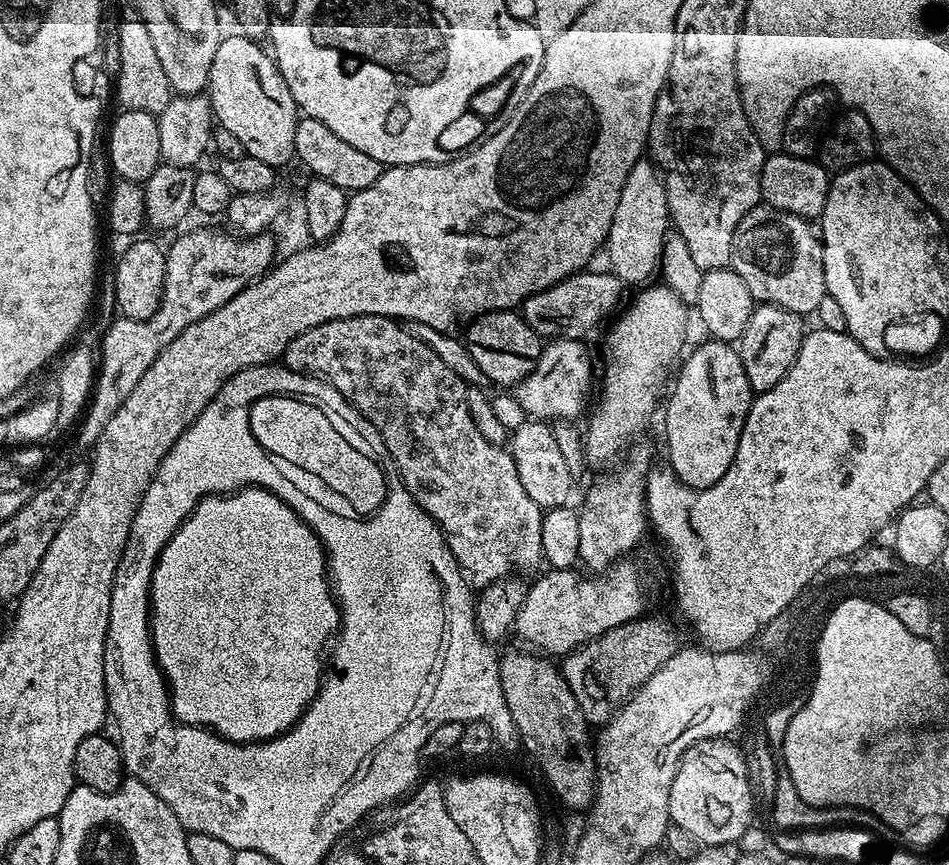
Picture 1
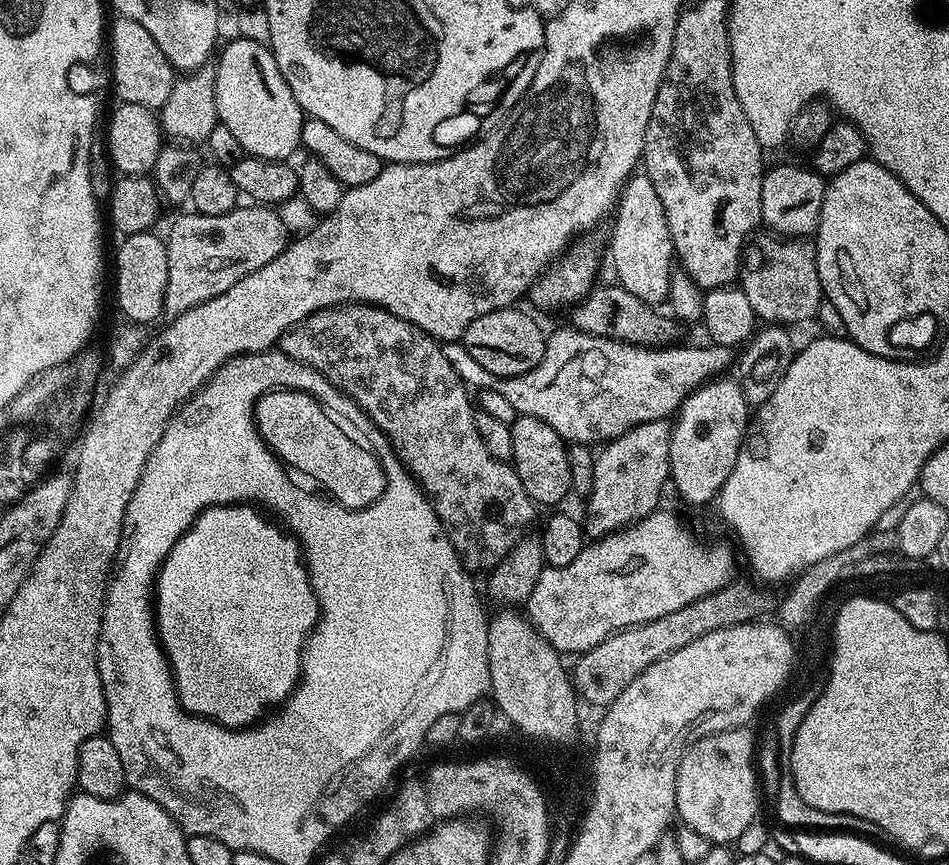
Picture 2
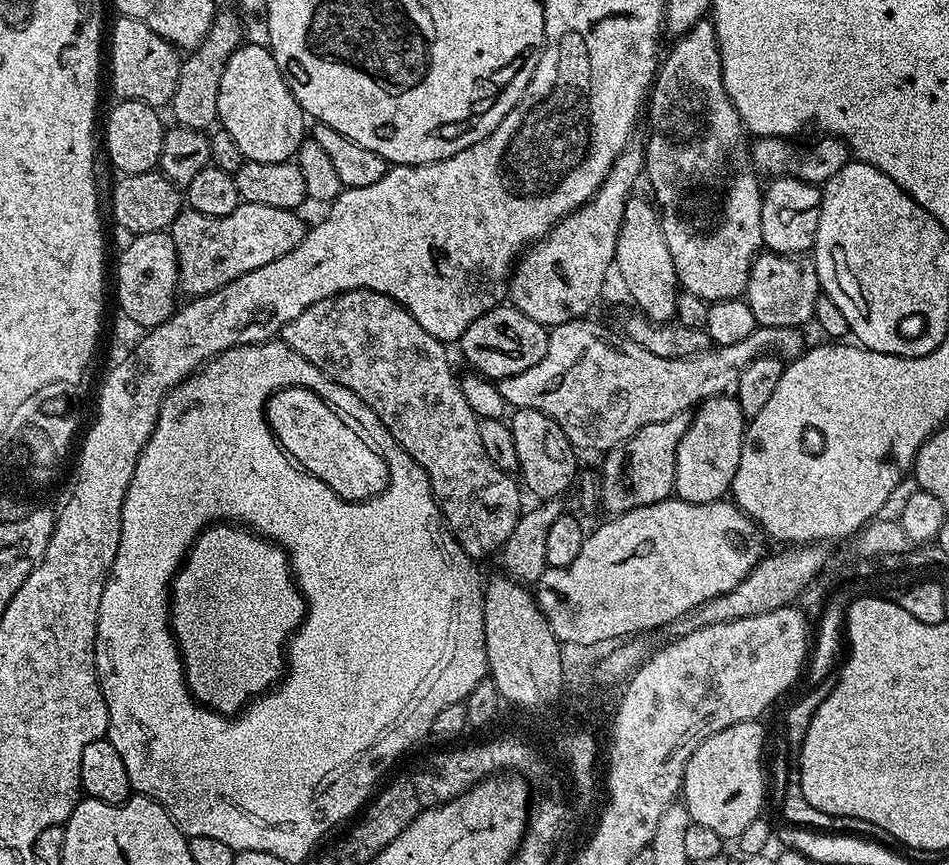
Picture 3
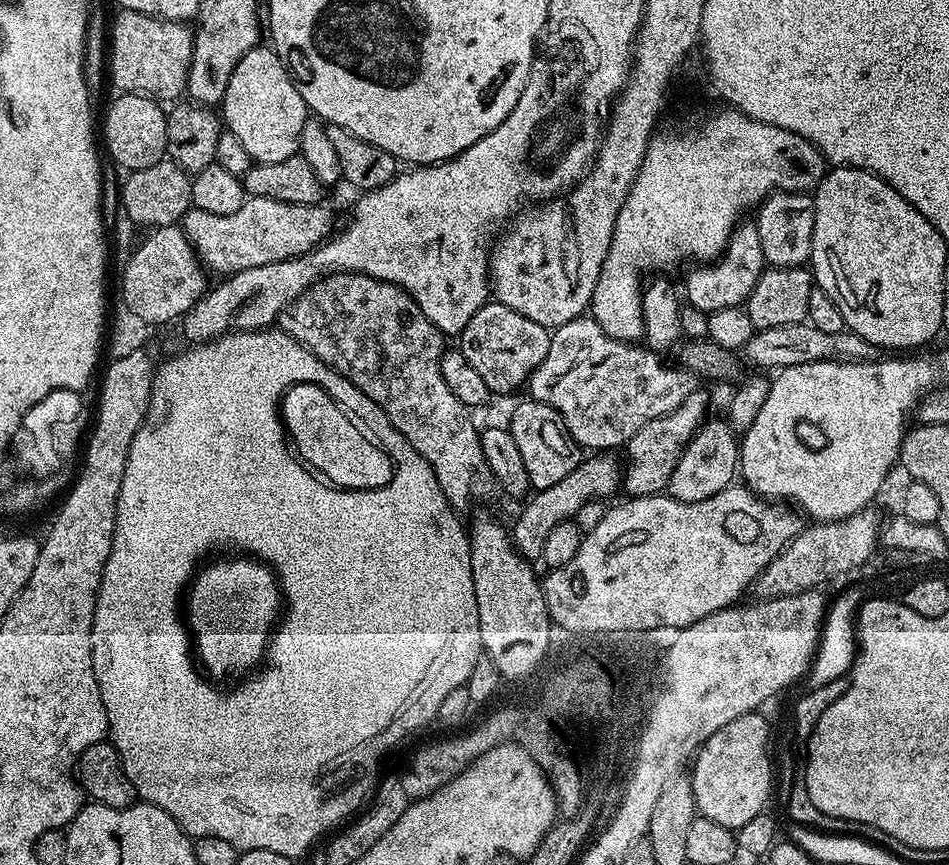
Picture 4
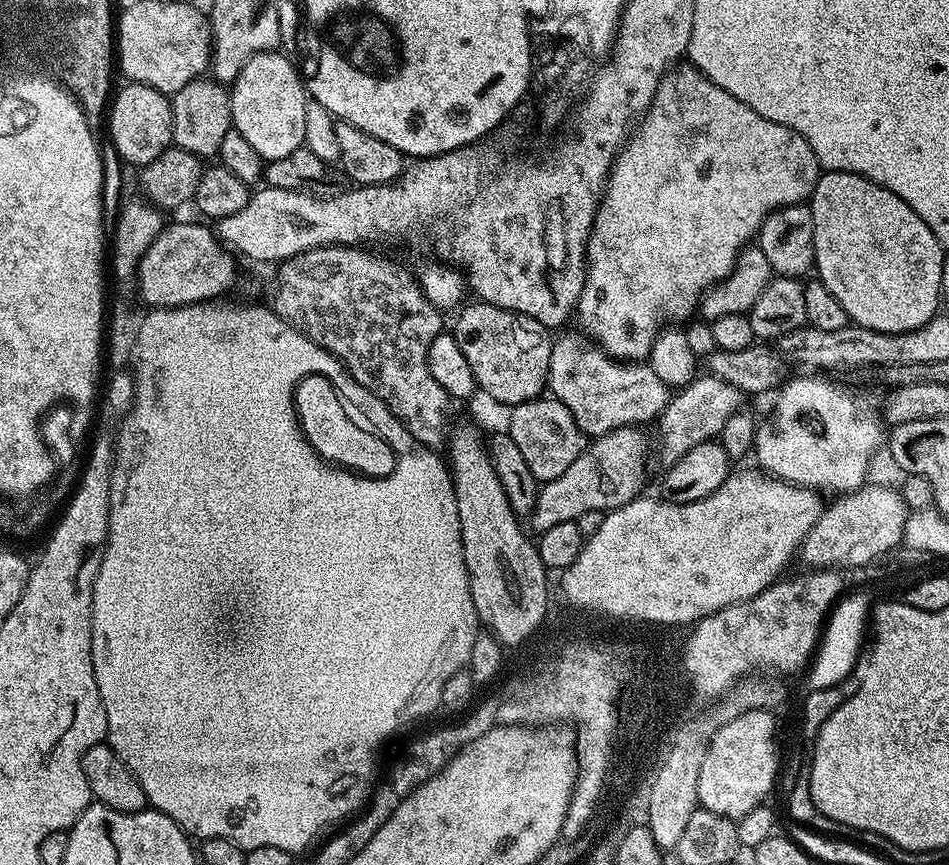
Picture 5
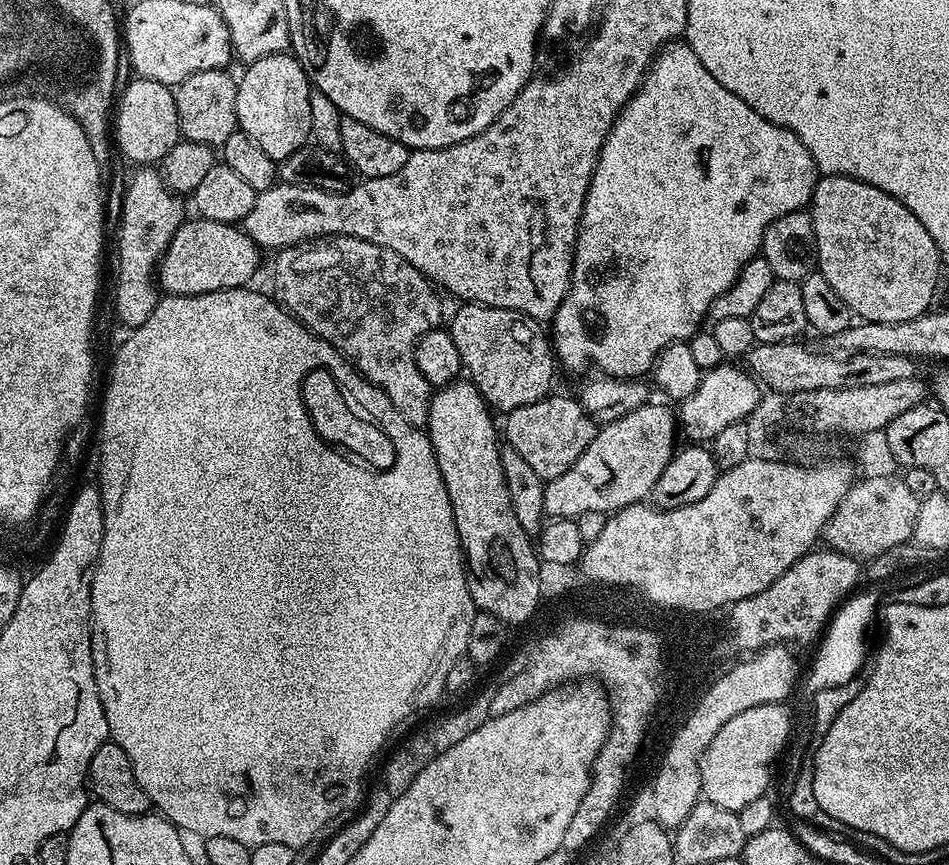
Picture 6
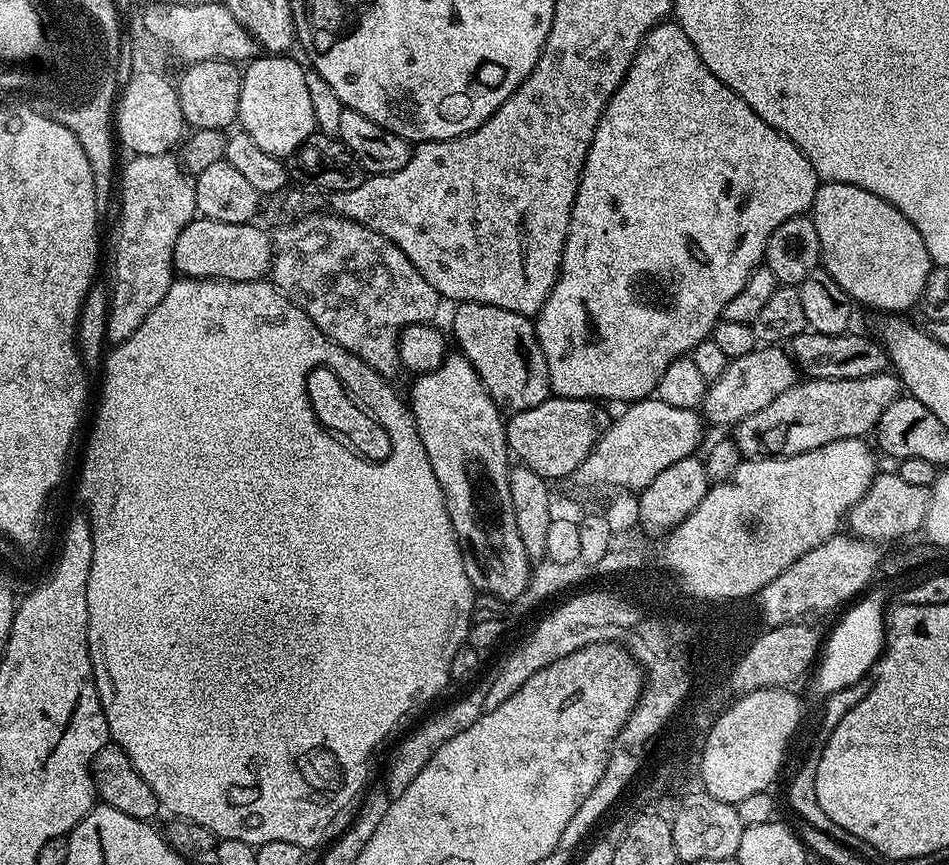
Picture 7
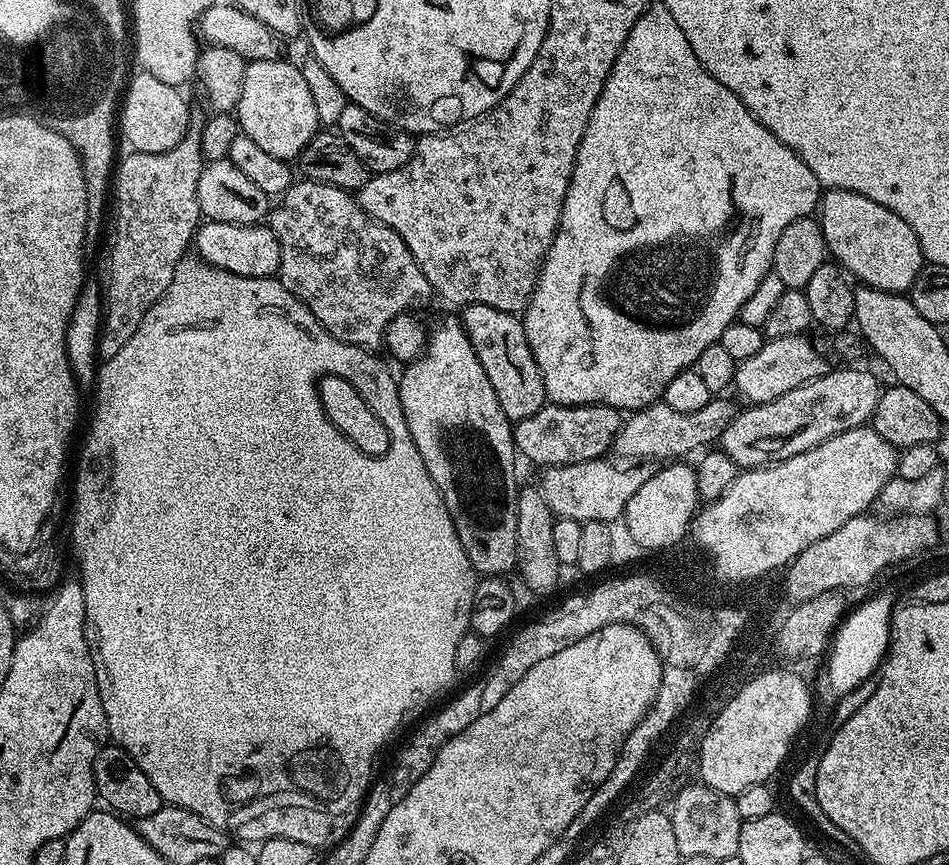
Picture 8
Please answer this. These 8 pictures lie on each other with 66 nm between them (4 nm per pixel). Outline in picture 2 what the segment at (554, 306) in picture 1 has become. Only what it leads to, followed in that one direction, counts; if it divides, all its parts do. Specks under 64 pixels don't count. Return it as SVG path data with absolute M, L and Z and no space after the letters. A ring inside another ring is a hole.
M611 282L605 288L593 287L592 291L571 309L571 327L579 332L589 332L595 336L610 336L623 340L625 344L638 344L649 348L667 348L675 345L682 331L681 325L671 315L657 310L653 305L634 298L630 290Z

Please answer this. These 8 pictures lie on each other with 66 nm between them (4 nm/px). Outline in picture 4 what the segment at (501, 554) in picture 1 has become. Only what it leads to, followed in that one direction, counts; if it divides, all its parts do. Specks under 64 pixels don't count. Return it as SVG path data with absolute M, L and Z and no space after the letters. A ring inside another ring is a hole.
M333 272L331 276L324 276L310 285L298 299L292 301L281 312L278 324L279 327L284 327L281 329L287 335L294 337L298 344L311 352L315 359L326 362L326 366L330 366L338 374L350 378L350 382L354 382L354 386L358 386L358 390L362 390L362 394L366 394L366 398L374 398L374 402L378 402L382 406L386 418L390 418L390 422L398 430L398 434L402 434L402 438L406 438L406 442L410 442L410 446L414 446L414 450L418 450L418 454L422 454L422 458L426 458L426 462L430 462L430 466L434 470L434 478L438 478L438 486L442 486L442 494L446 494L446 498L451 502L453 508L463 510L471 502L472 496L478 495L483 490L484 483L489 483L490 473L486 466L486 458L482 454L480 432L472 425L473 413L462 402L458 402L458 398L454 398L450 386L446 386L446 378L442 378L440 359L444 357L446 351L445 333L439 332L430 322L430 318L426 318L426 314L422 314L418 302L405 288L385 280L376 280L373 276L363 276L360 272Z

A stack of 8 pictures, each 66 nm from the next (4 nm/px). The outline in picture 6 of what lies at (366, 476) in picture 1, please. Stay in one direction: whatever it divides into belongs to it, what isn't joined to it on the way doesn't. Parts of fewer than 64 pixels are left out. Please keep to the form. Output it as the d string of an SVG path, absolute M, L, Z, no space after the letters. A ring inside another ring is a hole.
M315 368L304 376L304 381L300 383L300 393L314 430L326 443L351 454L369 469L383 470L391 466L396 457L394 442L386 438L386 434L374 420L358 418L358 414L350 411L346 398L342 398L342 390L338 390L338 382L334 382L334 378L325 368Z

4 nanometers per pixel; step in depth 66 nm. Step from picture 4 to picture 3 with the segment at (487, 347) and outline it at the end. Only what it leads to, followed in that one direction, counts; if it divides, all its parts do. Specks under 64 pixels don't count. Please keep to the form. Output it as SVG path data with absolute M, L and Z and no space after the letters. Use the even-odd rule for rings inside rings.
M501 306L492 308L482 318L474 318L470 326L461 334L458 341L460 352L473 364L479 375L495 382L502 378L510 378L514 374L522 374L522 370L530 370L534 362L542 362L542 354L546 354L549 329L543 324L534 322L534 318L526 318L517 308Z

